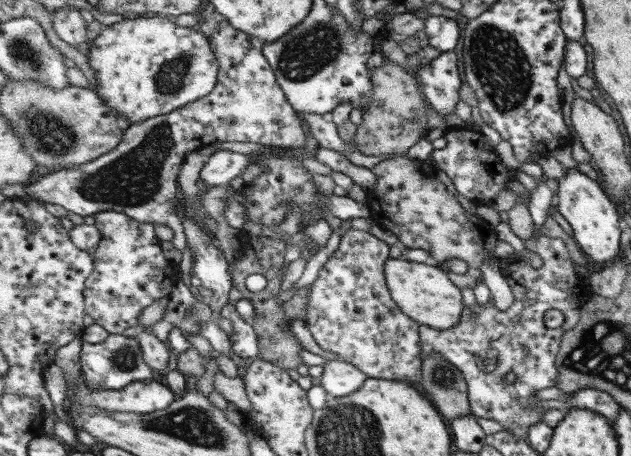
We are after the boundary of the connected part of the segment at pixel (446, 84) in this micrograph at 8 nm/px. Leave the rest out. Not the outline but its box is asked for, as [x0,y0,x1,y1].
[419,52,461,116]

